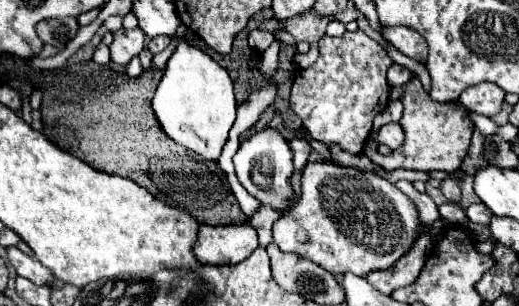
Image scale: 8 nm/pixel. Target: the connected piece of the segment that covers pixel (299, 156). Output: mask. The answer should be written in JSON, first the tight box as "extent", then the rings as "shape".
{"extent":[290,136,310,170],"shape":[[[302,136],[294,138],[290,144],[294,148],[294,166],[296,166],[296,170],[302,170],[306,166],[306,160],[308,160],[310,146],[308,146],[308,142]]]}

